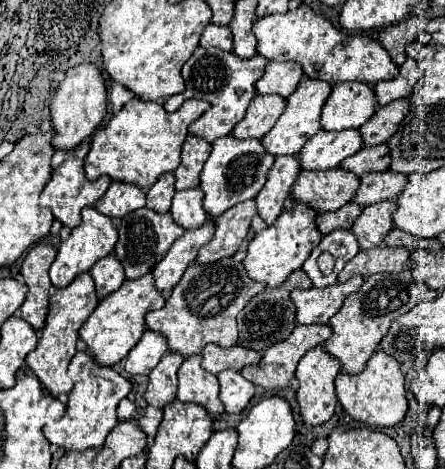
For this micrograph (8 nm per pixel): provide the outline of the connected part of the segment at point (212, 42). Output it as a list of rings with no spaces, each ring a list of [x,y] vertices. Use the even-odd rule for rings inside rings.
[[[208,24],[200,36],[200,46],[208,48],[220,48],[220,50],[232,50],[232,32],[228,26],[216,26]]]

